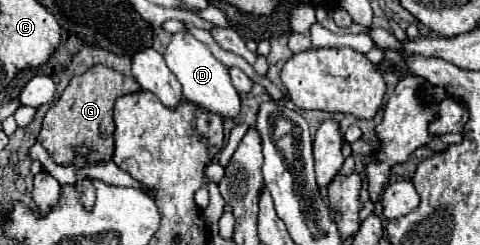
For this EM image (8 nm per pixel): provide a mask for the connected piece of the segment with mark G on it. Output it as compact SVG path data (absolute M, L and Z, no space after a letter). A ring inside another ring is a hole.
M93 66L85 74L75 76L69 86L63 90L61 98L55 102L55 106L49 108L49 112L43 118L43 128L37 136L39 144L49 152L49 156L57 164L71 164L77 156L77 148L89 148L91 154L87 160L91 164L95 162L107 162L113 158L113 106L119 96L123 96L123 74L119 74L113 68L107 66Z

